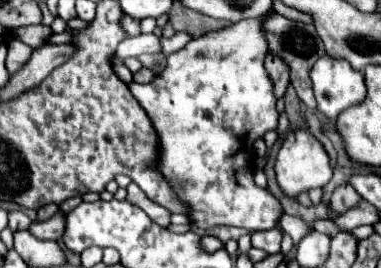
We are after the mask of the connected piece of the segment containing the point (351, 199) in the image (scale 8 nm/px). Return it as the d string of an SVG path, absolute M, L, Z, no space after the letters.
M344 184L344 186L338 186L332 194L332 200L330 200L330 210L336 212L336 214L344 214L348 212L352 206L356 206L360 202L360 196L352 190L350 184Z

